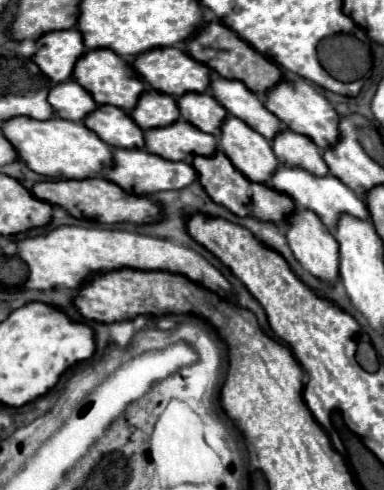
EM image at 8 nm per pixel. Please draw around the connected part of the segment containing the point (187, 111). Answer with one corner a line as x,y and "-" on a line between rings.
187,92
177,98
177,106
181,112
181,118
197,126
199,130
219,136
221,134
221,120
227,116
225,108
213,100
213,96
205,92

